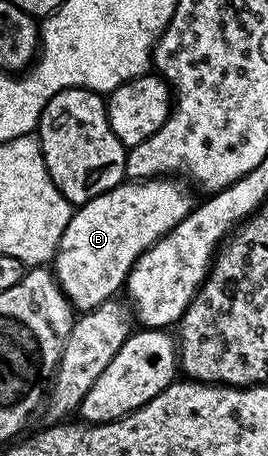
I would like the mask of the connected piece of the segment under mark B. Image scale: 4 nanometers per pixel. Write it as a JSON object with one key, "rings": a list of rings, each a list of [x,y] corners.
{"rings":[[[168,176],[147,180],[125,180],[112,190],[94,196],[94,200],[77,205],[72,210],[72,218],[61,234],[56,246],[54,273],[56,283],[68,297],[77,311],[98,308],[98,304],[113,301],[127,283],[133,264],[140,259],[144,250],[149,250],[159,238],[165,238],[178,223],[192,210],[194,199],[184,191],[185,183]]]}

